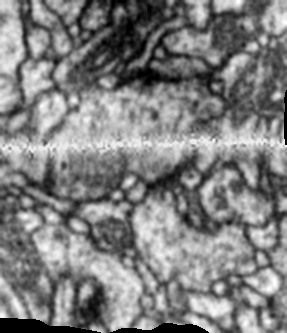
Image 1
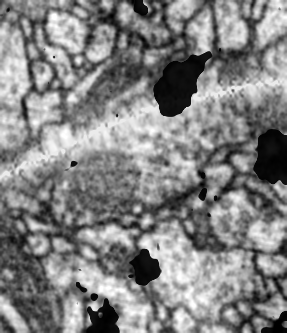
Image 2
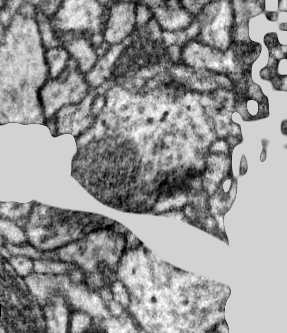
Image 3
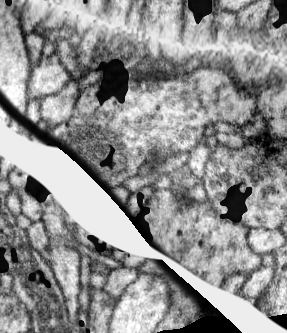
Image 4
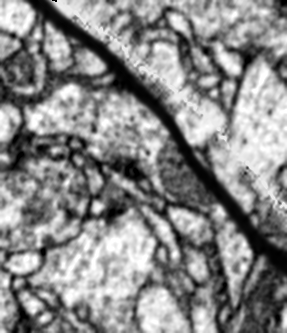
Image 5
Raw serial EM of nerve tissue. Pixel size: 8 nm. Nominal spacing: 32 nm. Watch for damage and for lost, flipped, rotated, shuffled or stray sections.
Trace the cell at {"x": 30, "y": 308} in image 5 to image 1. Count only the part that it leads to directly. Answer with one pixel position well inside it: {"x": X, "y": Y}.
{"x": 267, "y": 282}

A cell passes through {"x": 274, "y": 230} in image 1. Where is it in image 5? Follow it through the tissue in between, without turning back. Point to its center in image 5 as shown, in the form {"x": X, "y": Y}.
{"x": 27, "y": 263}

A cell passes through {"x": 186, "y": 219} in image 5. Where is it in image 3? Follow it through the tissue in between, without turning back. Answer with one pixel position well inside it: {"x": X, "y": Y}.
{"x": 100, "y": 254}

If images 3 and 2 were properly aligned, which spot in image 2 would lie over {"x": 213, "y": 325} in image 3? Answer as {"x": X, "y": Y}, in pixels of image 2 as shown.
{"x": 233, "y": 303}

